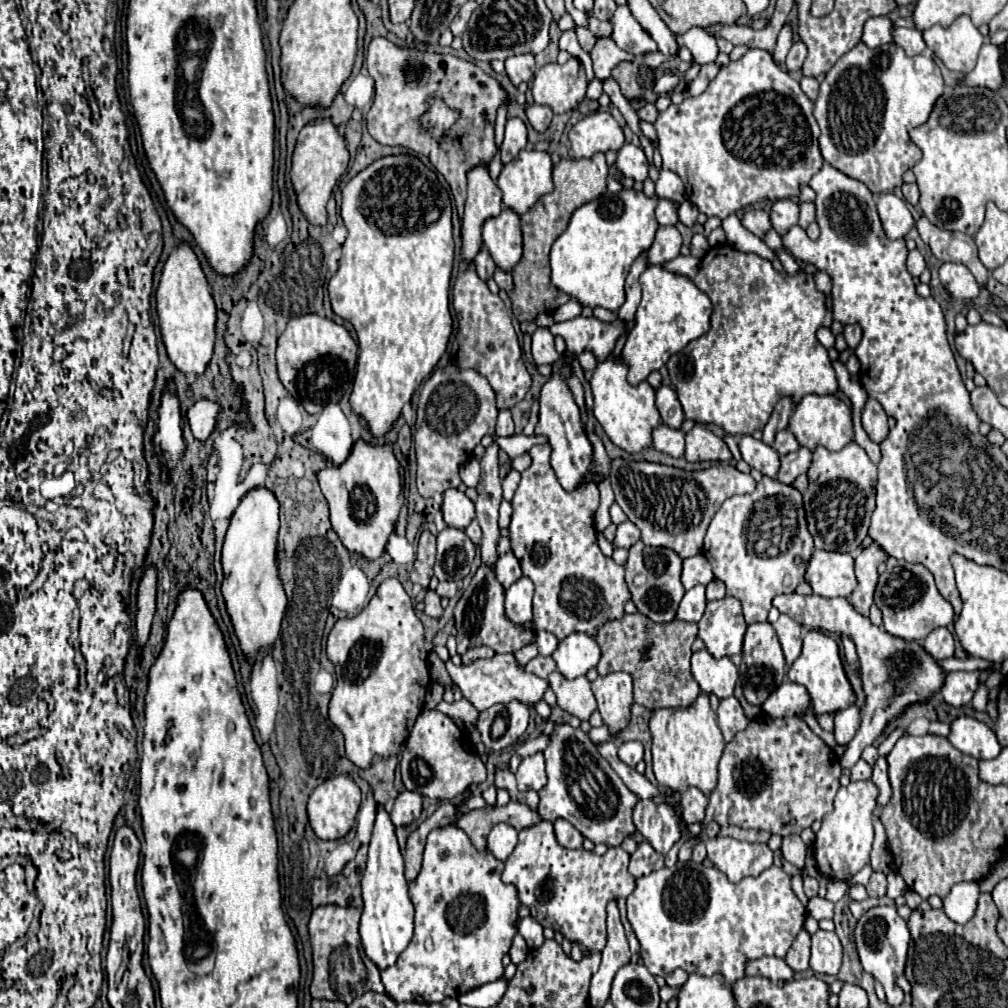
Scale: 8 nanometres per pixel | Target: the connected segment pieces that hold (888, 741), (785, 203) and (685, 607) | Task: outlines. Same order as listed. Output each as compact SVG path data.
M896 729L891 734L886 736L878 747L878 754L880 756L887 756L895 746L896 742L903 736L907 735L906 730Z
M776 200L770 208L770 220L772 220L772 228L778 234L788 232L790 226L794 226L798 222L798 204L794 200Z
M694 586L690 588L680 606L678 606L678 614L676 618L678 620L684 620L684 622L698 622L700 616L704 614L704 608L706 608L706 586Z

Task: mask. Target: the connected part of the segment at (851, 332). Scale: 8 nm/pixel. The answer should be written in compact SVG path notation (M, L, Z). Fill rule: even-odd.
M852 324L852 326L844 326L844 338L848 342L848 346L854 350L860 340L862 340L862 328L858 324Z

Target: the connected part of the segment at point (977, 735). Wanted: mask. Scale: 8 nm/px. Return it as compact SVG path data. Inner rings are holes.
M960 716L952 722L952 732L948 740L954 748L978 760L996 758L1002 750L994 730L990 730L984 722L970 716Z

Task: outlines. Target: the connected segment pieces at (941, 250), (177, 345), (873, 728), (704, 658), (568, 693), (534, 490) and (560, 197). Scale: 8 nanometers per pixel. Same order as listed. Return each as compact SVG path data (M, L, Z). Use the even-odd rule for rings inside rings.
M924 216L918 220L916 224L922 240L930 246L932 254L938 256L940 262L958 262L964 264L976 278L976 282L984 288L986 280L988 280L988 270L980 264L978 252L976 252L976 244L974 238L962 232L948 232L942 228L936 228L934 224L930 224Z
M188 244L178 246L164 264L160 286L156 290L156 310L160 316L160 332L170 362L182 374L204 374L214 352L216 306L210 296L210 288L202 272L200 260L188 248Z
M780 594L774 598L774 606L800 622L802 626L808 626L812 630L826 630L838 636L848 636L856 644L856 654L860 660L860 678L862 688L866 694L866 702L862 708L862 724L856 732L854 740L846 746L844 756L840 758L842 768L852 768L860 756L862 750L870 744L874 744L876 738L880 738L886 730L886 726L900 718L910 706L924 704L930 700L932 694L940 692L940 684L944 684L944 668L938 664L936 658L932 658L922 644L918 642L906 642L898 636L888 634L884 628L872 624L868 616L862 616L856 612L856 608L850 604L848 598L824 598L824 596L800 596L800 594Z
M702 648L692 654L692 678L700 684L704 694L716 694L722 700L734 694L738 668L730 658L716 660L706 648Z
M552 672L548 676L548 682L558 698L558 706L580 718L580 720L588 720L590 714L596 710L596 698L590 690L590 682L586 676L580 676L576 680L566 680L564 676L560 676L560 672Z
M548 444L532 446L530 456L532 456L532 466L526 472L522 472L522 482L518 484L512 498L514 516L510 524L510 540L512 540L512 550L520 560L524 576L528 576L536 586L534 624L540 630L552 632L560 640L572 632L584 632L588 636L596 636L600 626L624 616L624 604L630 600L630 592L624 582L624 566L604 556L596 542L594 512L600 504L598 488L596 484L590 482L574 492L566 492L550 468Z
M602 152L594 154L592 158L564 158L558 164L554 164L552 170L554 176L554 192L542 196L536 206L532 206L524 216L522 216L522 226L524 226L524 256L516 264L512 276L514 276L514 290L510 294L512 300L512 310L514 316L524 322L524 320L536 320L538 314L554 314L554 310L570 300L568 294L560 292L556 286L550 282L550 262L548 254L554 244L554 240L564 232L568 226L568 220L580 204L586 204L588 200L596 200L596 196L602 196L606 192L606 178L608 178L608 164Z

